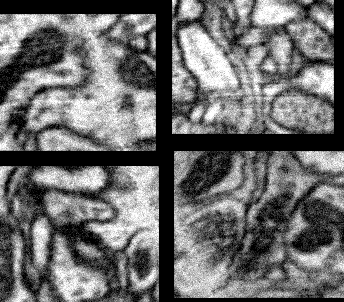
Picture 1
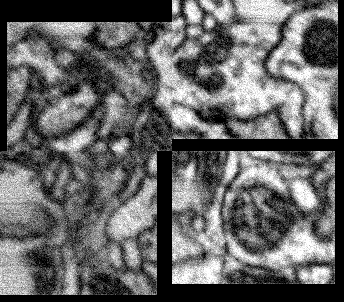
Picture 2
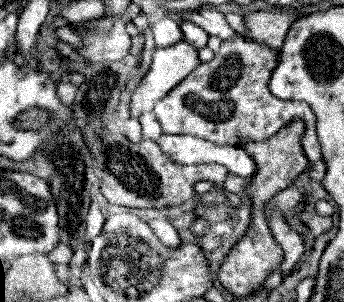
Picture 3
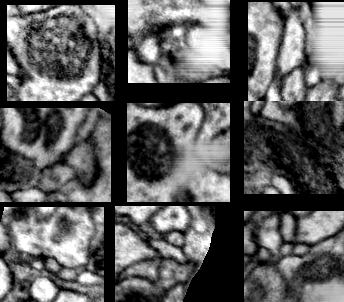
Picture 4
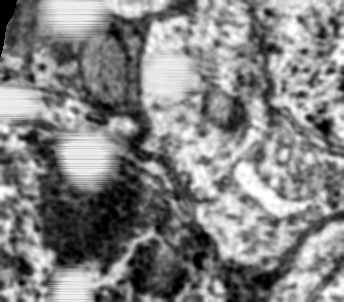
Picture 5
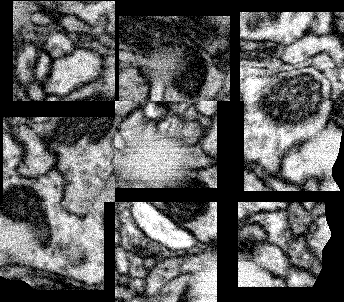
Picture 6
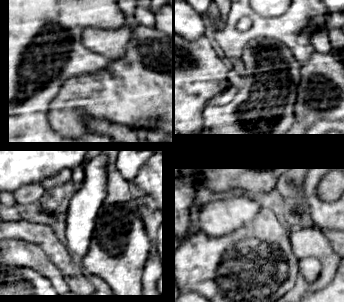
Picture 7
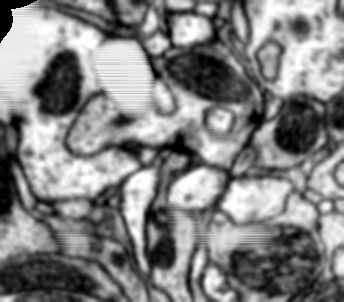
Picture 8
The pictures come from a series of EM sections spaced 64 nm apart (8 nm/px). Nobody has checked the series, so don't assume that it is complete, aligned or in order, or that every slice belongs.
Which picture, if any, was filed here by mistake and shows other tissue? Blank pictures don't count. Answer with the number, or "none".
5

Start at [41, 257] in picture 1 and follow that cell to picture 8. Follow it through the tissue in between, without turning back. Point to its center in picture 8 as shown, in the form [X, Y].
[141, 188]

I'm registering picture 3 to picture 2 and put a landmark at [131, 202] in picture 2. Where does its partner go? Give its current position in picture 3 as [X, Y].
[146, 79]

